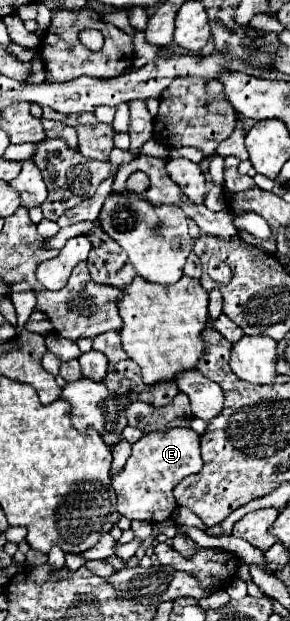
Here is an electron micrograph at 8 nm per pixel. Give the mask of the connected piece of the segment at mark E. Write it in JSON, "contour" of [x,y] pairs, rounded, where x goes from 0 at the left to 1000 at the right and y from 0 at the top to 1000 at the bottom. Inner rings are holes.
{"contour":[[[659,689],[514,696],[459,715],[459,728],[410,763],[383,767],[383,783],[403,795],[403,821],[445,837],[562,841],[597,831],[610,818],[597,786],[652,763],[686,760],[700,750],[686,731],[686,699]]]}

